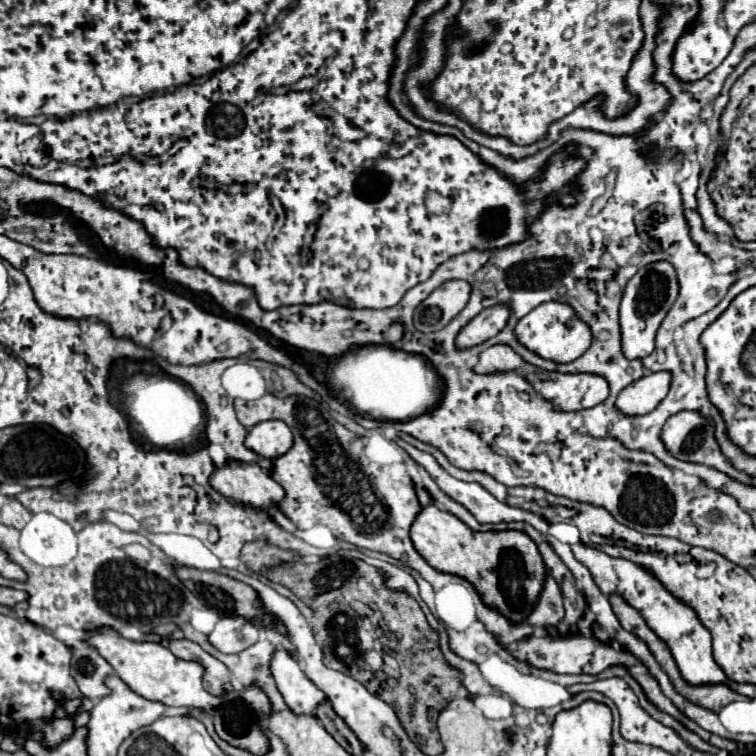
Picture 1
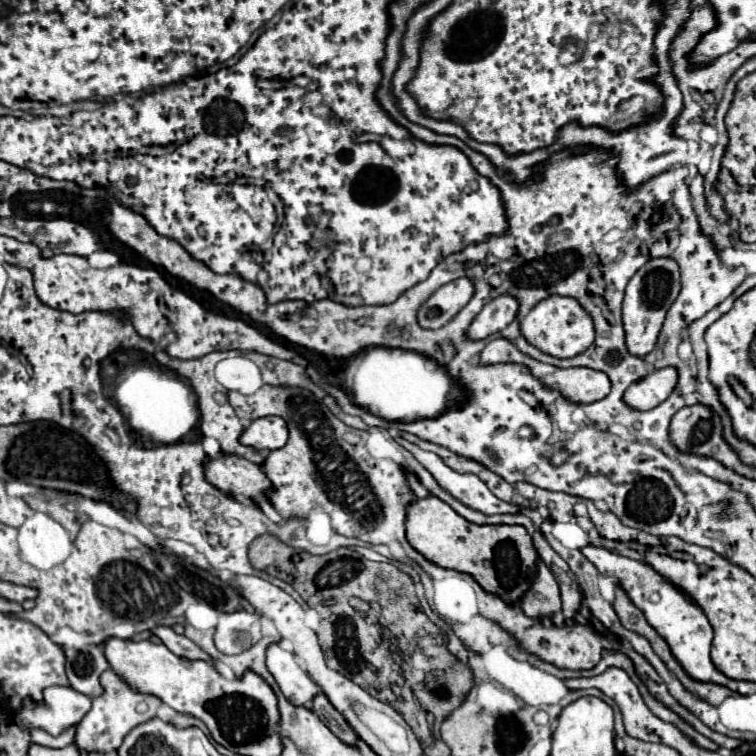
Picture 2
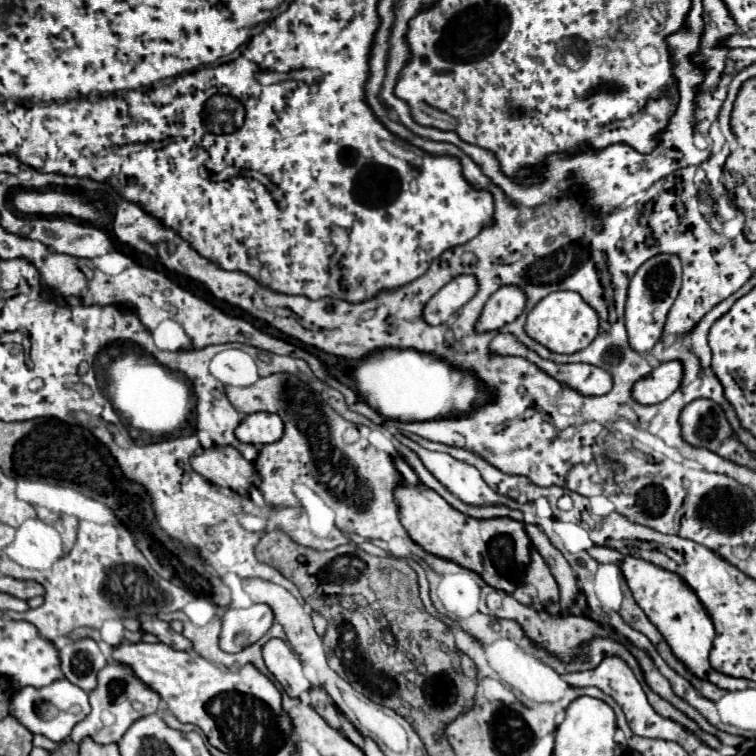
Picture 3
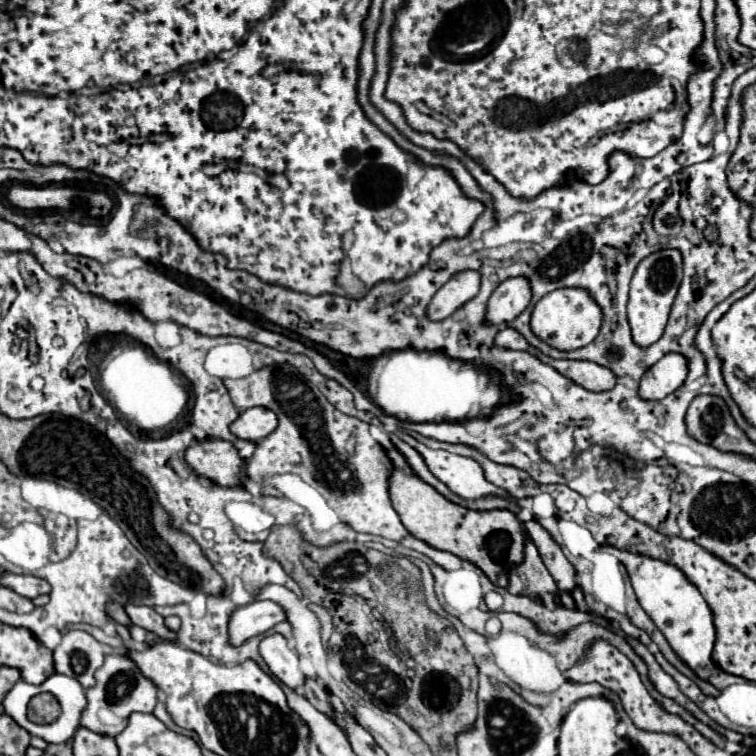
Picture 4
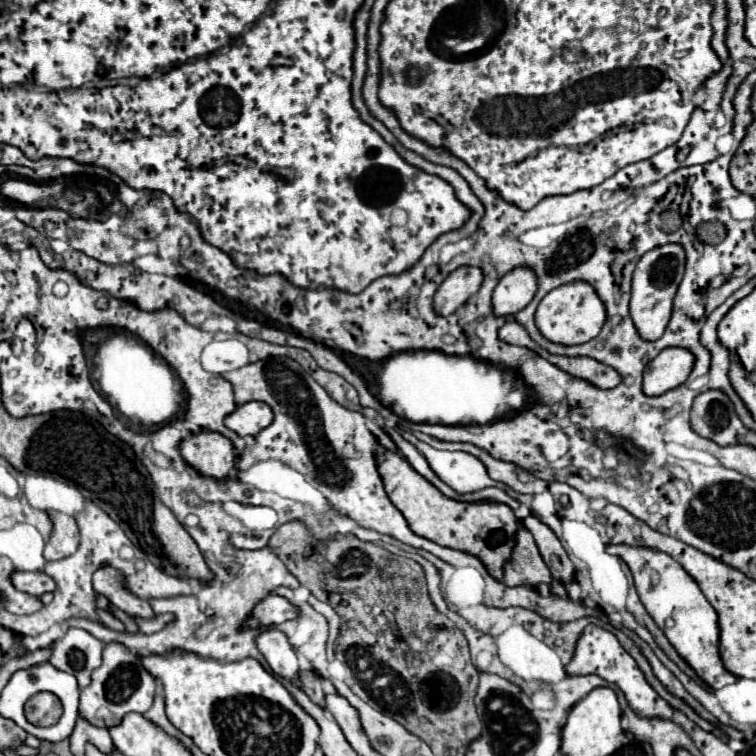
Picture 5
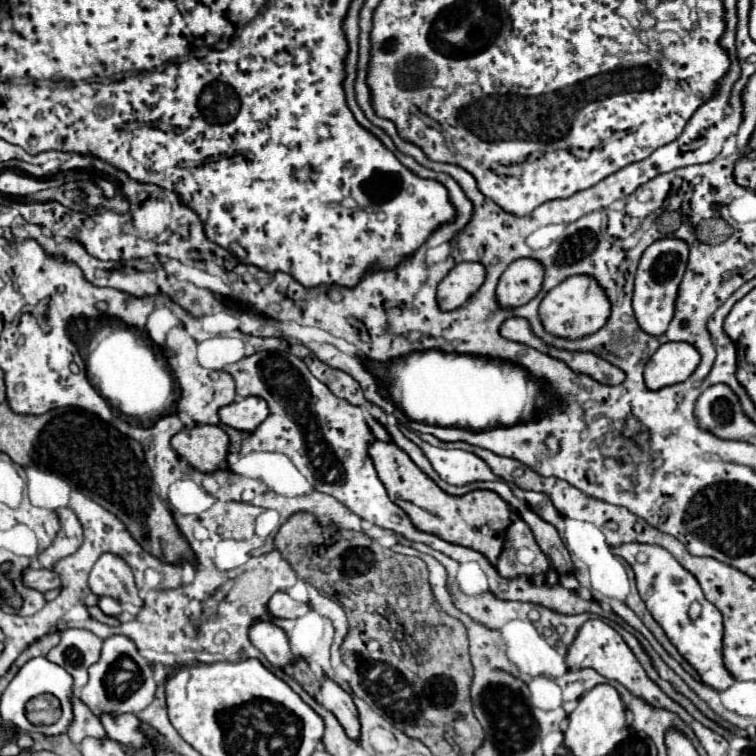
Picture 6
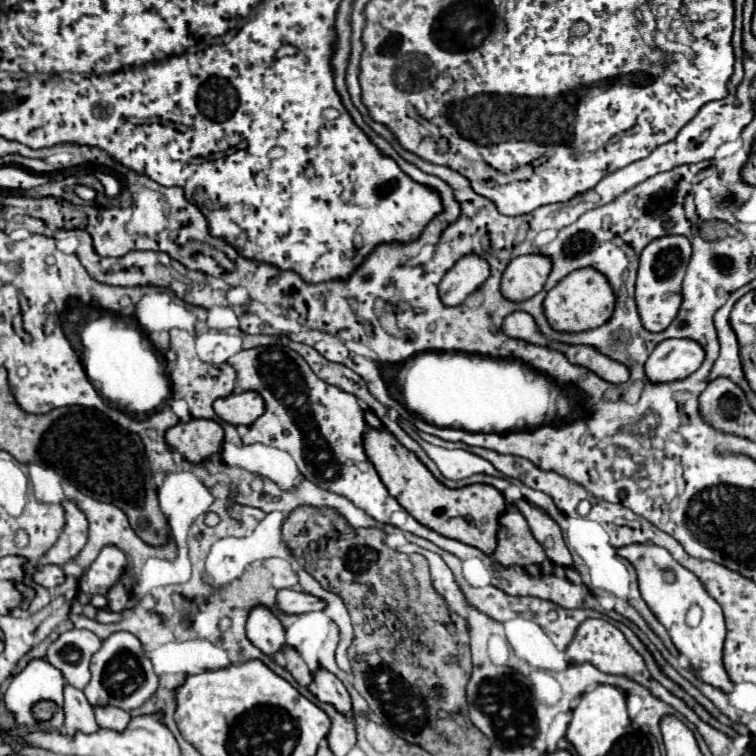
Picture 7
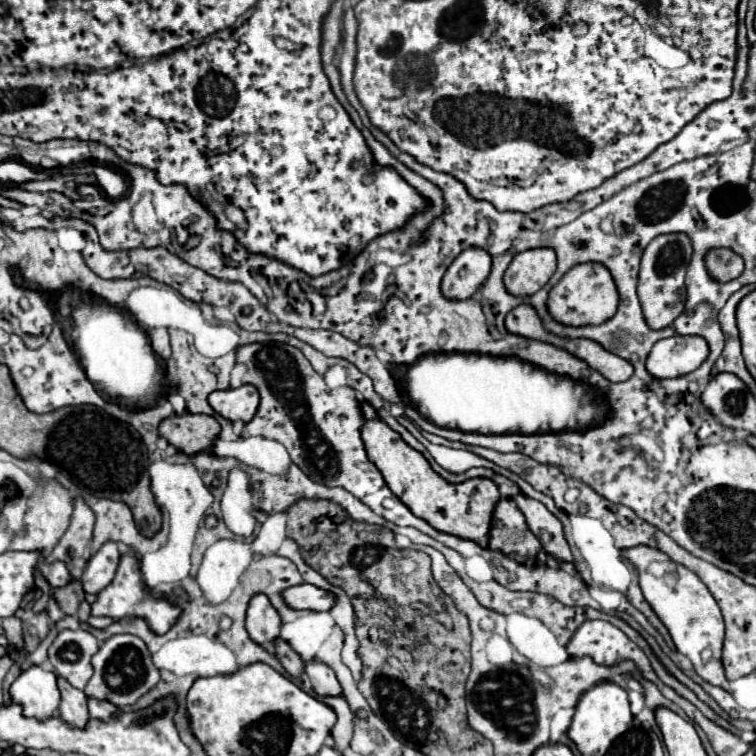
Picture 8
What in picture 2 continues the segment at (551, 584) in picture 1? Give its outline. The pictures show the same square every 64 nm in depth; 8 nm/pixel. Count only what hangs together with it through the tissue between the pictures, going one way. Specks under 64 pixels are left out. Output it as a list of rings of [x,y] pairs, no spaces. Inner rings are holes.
[[[538,560],[536,564],[536,578],[532,582],[532,588],[524,594],[524,600],[520,604],[528,616],[538,616],[538,618],[548,616],[550,618],[552,614],[560,612],[558,582],[542,560]]]

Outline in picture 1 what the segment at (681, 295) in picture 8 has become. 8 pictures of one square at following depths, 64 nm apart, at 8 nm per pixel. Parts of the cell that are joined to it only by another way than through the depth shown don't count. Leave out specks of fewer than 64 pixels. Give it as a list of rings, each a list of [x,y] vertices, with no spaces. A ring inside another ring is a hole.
[[[660,260],[640,268],[626,284],[624,298],[620,304],[620,326],[622,326],[622,350],[626,358],[646,358],[654,350],[654,338],[660,322],[668,314],[670,306],[678,296],[678,276],[670,262]]]

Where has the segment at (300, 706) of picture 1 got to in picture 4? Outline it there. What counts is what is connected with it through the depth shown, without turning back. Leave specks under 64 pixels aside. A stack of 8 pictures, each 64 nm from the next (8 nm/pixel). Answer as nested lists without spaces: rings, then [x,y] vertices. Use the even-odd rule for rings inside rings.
[[[270,634],[262,638],[260,642],[260,654],[264,662],[268,664],[270,672],[282,680],[286,686],[296,690],[304,684],[304,674],[298,668],[298,656],[288,646],[286,638],[282,634]]]

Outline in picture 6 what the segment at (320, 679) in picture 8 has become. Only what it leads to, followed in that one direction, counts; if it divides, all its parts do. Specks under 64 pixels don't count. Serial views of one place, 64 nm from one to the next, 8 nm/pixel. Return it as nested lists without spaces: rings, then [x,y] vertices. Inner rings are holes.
[[[326,676],[322,686],[320,686],[318,700],[320,700],[322,706],[326,706],[328,710],[334,712],[334,716],[338,718],[338,722],[344,726],[344,730],[348,732],[348,736],[352,740],[360,738],[358,712],[356,712],[356,706],[352,702],[352,696],[346,690],[342,690],[334,680],[330,680]]]

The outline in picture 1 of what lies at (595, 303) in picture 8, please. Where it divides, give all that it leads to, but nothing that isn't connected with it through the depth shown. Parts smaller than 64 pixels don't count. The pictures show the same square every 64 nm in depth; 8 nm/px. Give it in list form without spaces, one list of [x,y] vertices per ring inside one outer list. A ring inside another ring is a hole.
[[[544,302],[536,306],[530,314],[526,314],[518,324],[516,324],[516,336],[518,340],[532,352],[536,352],[542,358],[550,358],[556,362],[572,362],[578,356],[582,356],[592,342],[592,332],[588,324],[584,324],[574,308],[564,302]]]

